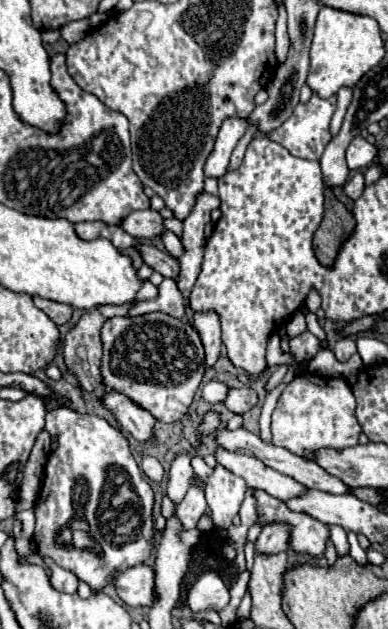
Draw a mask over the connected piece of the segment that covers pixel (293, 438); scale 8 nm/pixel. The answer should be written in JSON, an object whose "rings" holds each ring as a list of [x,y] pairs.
{"rings":[[[315,374],[295,376],[279,396],[277,408],[273,410],[273,444],[305,460],[315,460],[315,452],[321,448],[345,450],[355,446],[361,434],[361,426],[353,416],[353,408],[355,396],[347,380]]]}

